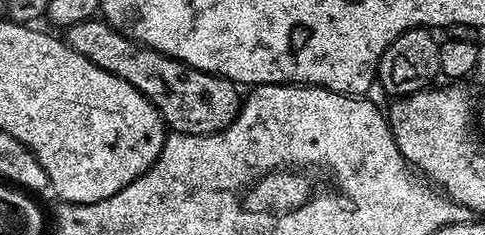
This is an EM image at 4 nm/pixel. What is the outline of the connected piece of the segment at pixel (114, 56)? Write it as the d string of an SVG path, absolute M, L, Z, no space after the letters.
M101 18L72 25L65 29L64 39L72 50L76 50L76 54L84 54L88 62L136 86L136 90L140 90L140 94L147 96L156 106L170 132L207 136L228 127L242 109L244 96L239 85L223 76L196 70L176 58L164 55L163 52L129 40Z

